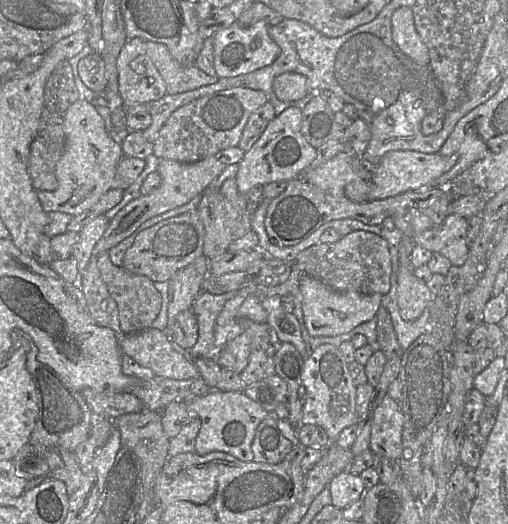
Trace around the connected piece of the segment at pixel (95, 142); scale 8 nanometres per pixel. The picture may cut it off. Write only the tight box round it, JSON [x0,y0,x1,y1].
[36,100,124,216]

